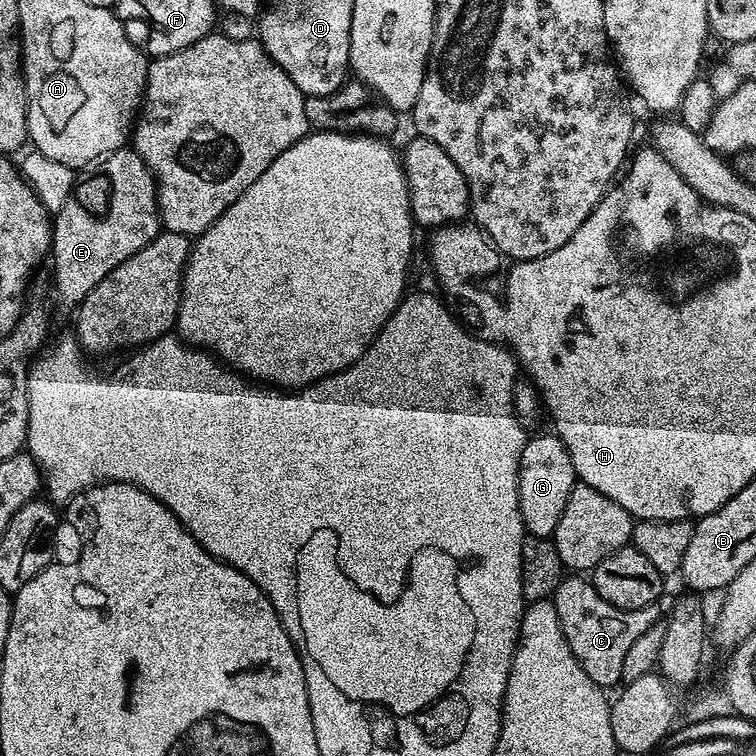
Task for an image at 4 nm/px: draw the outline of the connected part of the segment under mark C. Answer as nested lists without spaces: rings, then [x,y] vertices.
[[[565,575],[551,602],[558,610],[558,622],[562,622],[562,634],[566,634],[566,642],[570,642],[570,650],[574,650],[582,670],[590,674],[590,678],[597,686],[612,690],[621,683],[622,662],[625,661],[630,646],[661,619],[659,607],[651,604],[638,610],[619,608],[606,602],[606,598],[598,594],[591,579],[584,577],[583,580],[580,576],[583,575]]]

